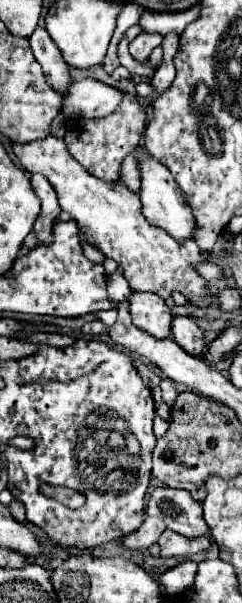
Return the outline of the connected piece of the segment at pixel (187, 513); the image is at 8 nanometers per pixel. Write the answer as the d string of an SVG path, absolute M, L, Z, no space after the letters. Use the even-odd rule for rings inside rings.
M168 486L154 488L146 504L146 514L162 518L168 530L188 538L204 536L208 532L202 504L196 502L188 490L172 490Z

